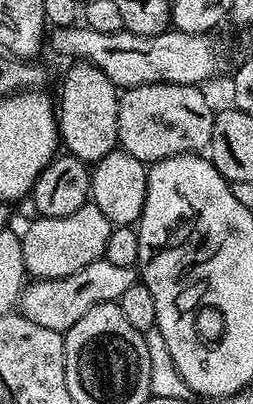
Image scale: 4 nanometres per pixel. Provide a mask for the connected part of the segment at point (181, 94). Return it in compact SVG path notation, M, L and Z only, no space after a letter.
M150 83L123 90L118 103L119 148L145 163L207 150L214 131L214 108L204 98L204 91L178 83Z

